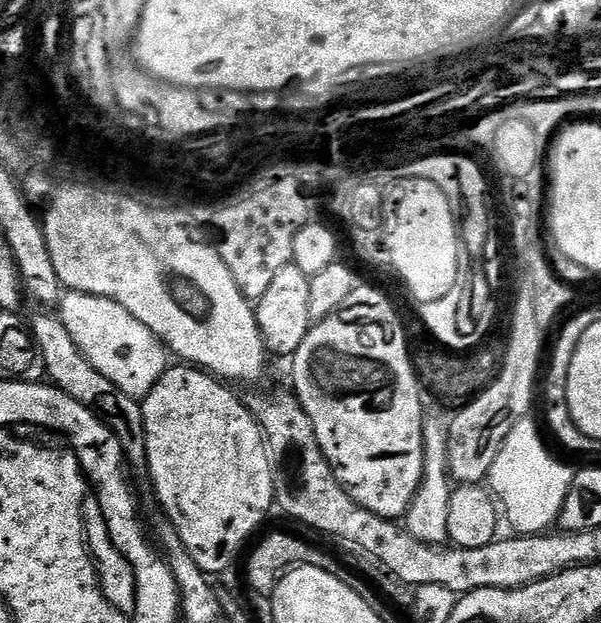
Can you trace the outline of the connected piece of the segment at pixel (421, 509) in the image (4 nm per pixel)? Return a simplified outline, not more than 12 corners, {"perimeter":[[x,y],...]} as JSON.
{"perimeter":[[425,417],[424,475],[402,519],[414,540],[449,541],[449,423]]}

